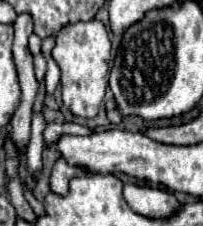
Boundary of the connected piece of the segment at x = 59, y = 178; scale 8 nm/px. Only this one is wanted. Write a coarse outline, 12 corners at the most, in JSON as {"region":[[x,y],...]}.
{"region":[[57,159],[51,171],[51,191],[65,195],[73,177],[91,175],[91,171]]}

